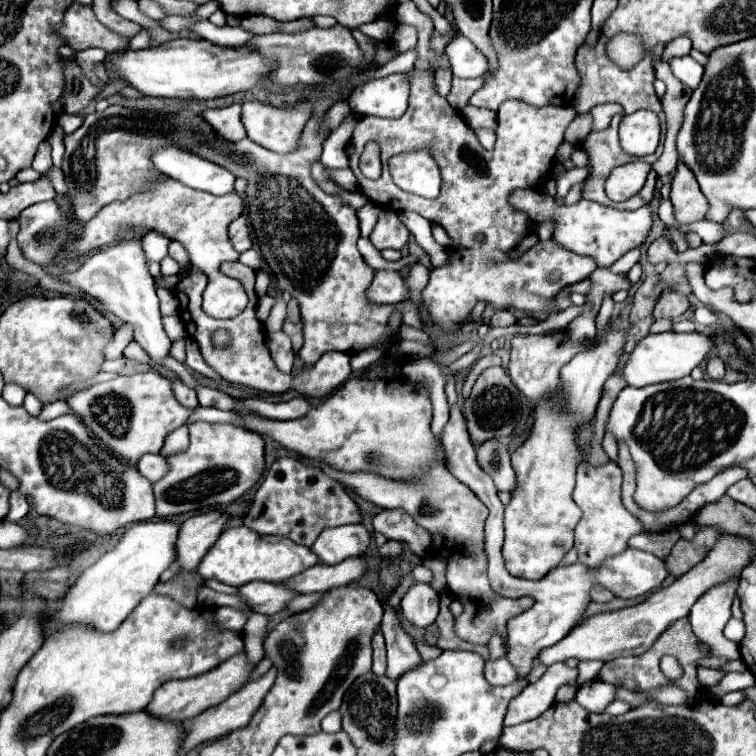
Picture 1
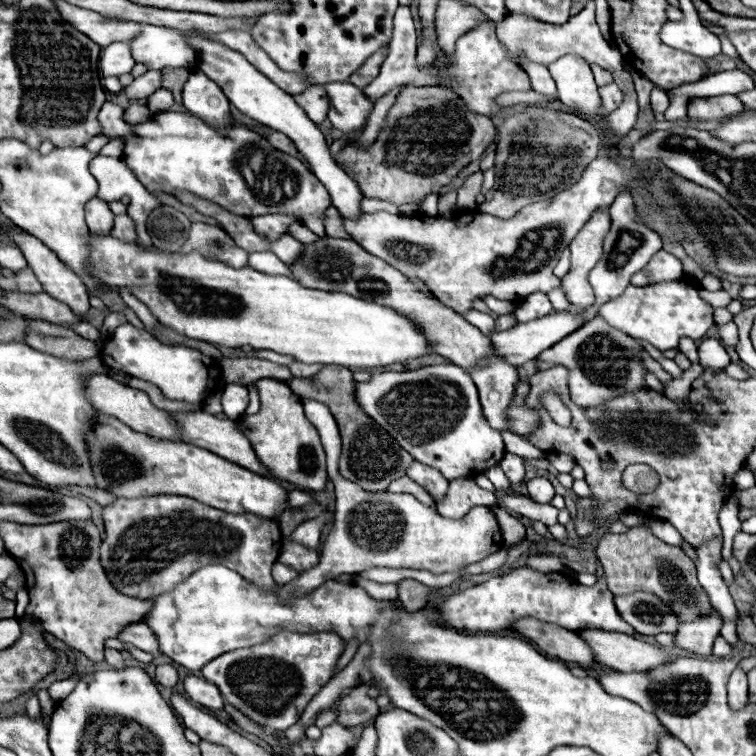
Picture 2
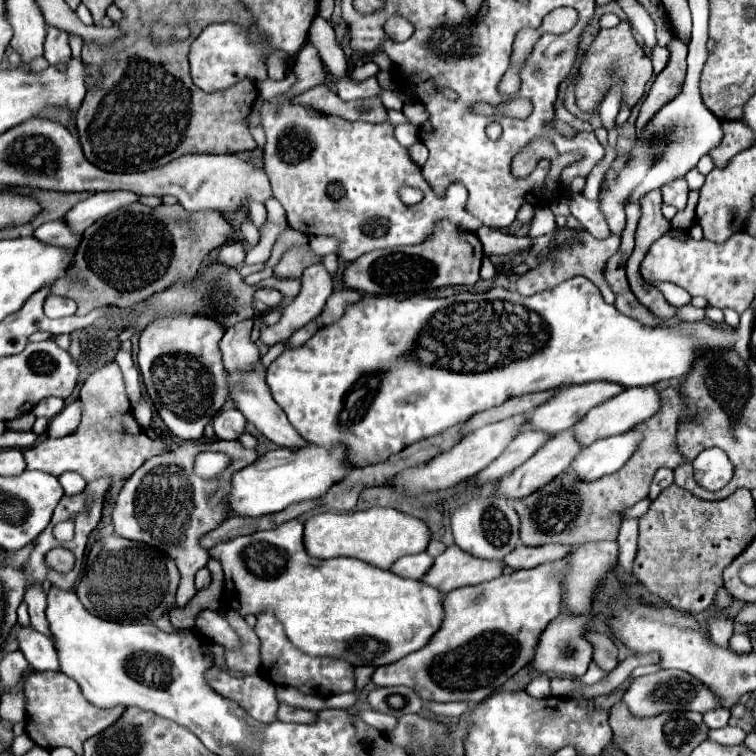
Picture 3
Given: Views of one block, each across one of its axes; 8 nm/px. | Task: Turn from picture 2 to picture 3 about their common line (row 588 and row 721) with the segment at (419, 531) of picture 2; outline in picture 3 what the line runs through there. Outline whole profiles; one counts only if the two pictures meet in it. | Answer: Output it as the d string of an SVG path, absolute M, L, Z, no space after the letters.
M280 702L280 708L276 712L276 718L280 722L308 724L308 722L314 722L316 720L316 712L310 712L310 710L304 710L304 708L294 708L294 706L288 706L288 704Z

